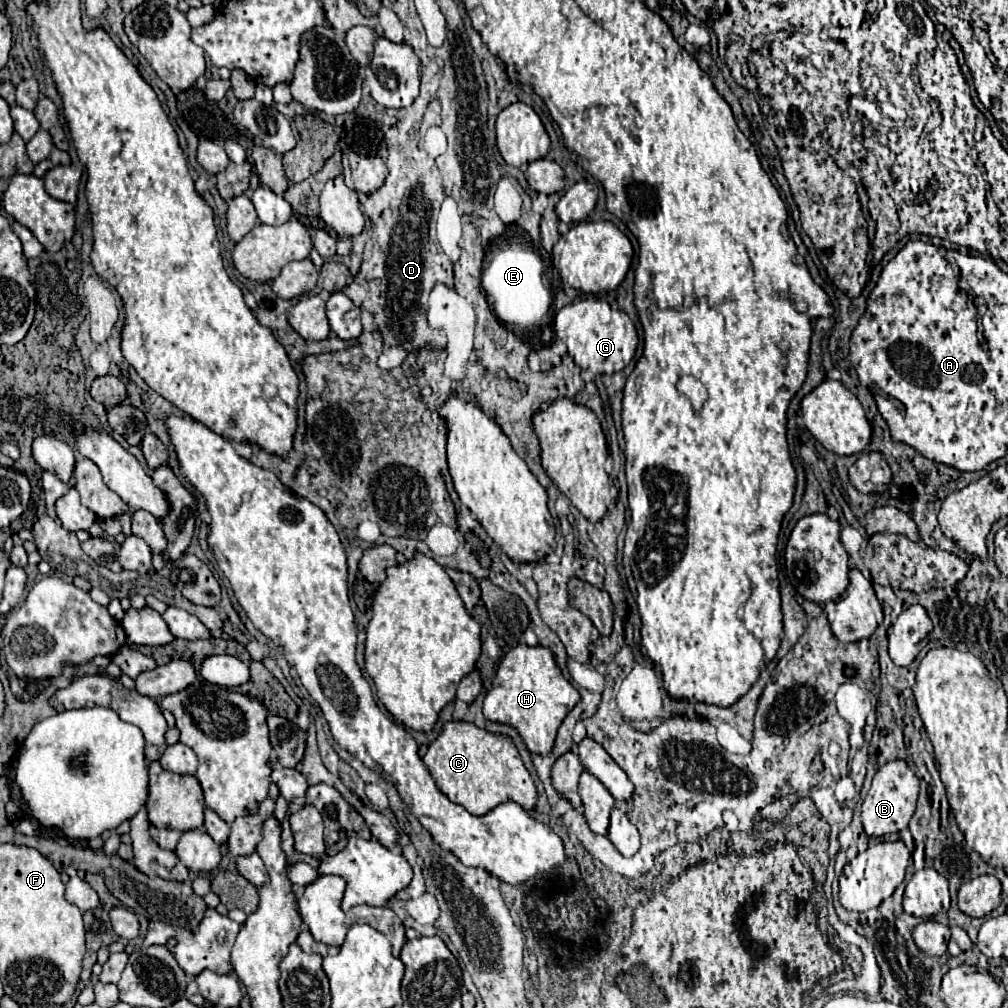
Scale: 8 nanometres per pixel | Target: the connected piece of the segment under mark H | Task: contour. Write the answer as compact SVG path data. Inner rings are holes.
M518 644L502 658L496 670L492 690L484 698L484 716L490 722L512 726L532 754L548 756L552 752L558 726L578 700L578 690L562 676L554 662L554 654L548 648Z

